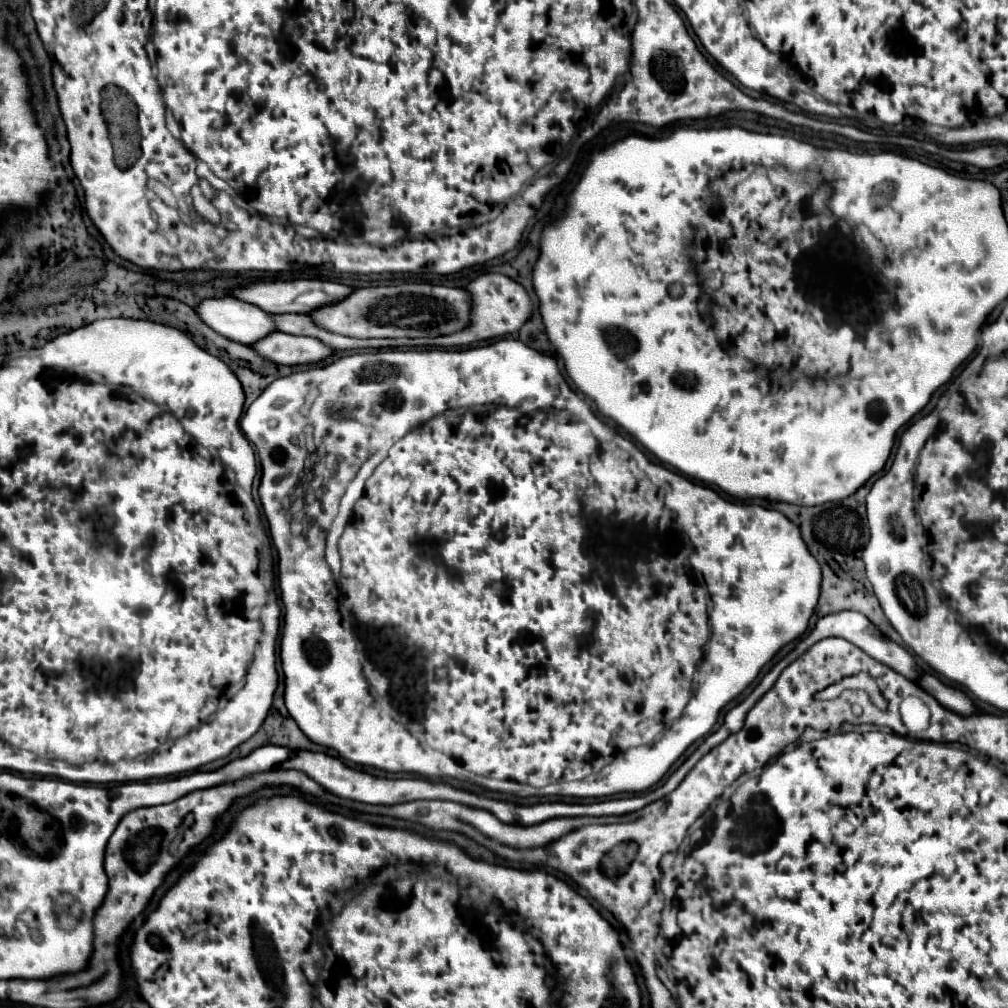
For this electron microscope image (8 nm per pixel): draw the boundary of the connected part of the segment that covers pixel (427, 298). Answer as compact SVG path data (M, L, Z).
M431 283L363 287L335 305L313 311L311 317L323 329L347 337L439 337L471 325L471 295L465 289Z

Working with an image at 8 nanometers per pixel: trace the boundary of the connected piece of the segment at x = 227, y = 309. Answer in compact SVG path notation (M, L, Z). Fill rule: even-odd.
M235 297L205 299L197 313L211 329L243 345L253 345L275 331L271 313Z

